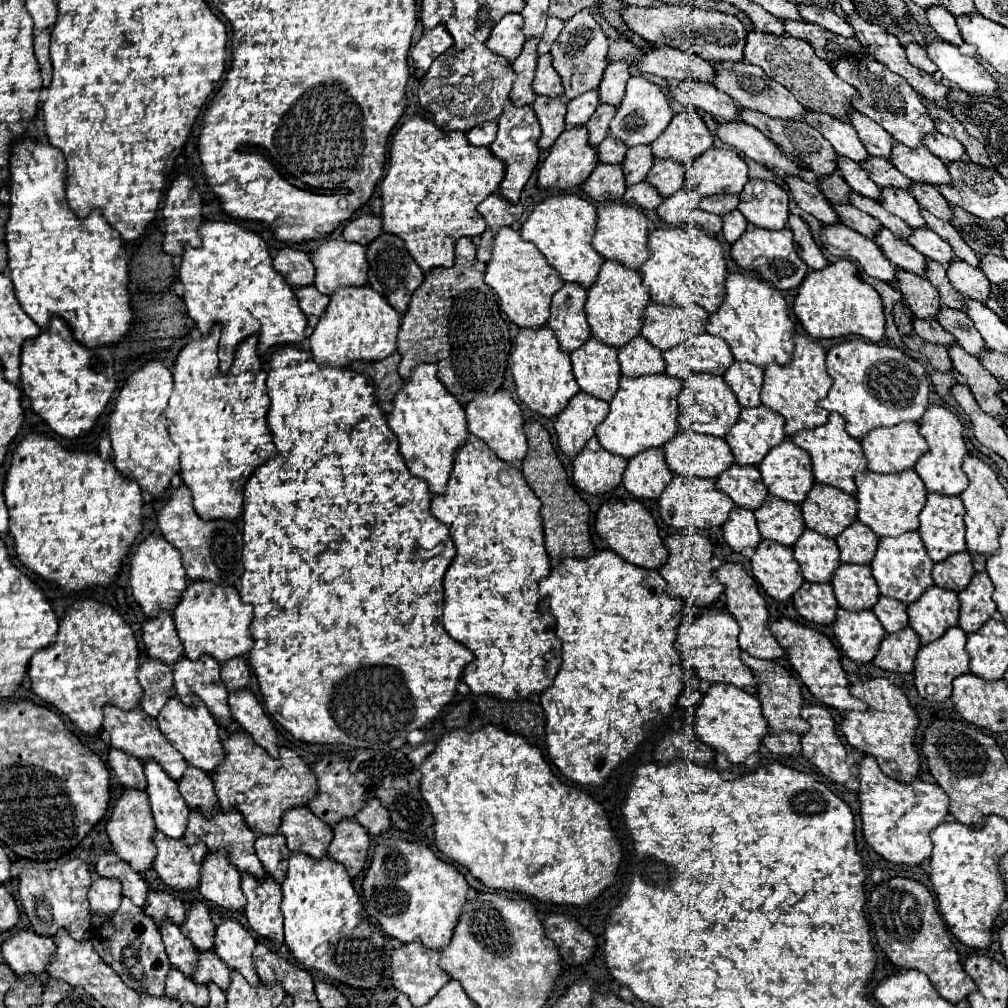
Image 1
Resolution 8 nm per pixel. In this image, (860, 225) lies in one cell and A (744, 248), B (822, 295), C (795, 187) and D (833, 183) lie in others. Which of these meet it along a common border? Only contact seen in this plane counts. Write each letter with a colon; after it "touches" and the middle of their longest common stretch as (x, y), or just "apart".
A: apart
B: apart
C: touches (834, 213)
D: touches (840, 203)

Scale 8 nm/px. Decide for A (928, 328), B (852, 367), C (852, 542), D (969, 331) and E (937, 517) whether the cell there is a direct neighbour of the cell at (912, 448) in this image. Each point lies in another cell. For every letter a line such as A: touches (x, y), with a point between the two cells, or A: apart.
A: apart
B: touches (889, 426)
C: apart
D: apart
E: apart

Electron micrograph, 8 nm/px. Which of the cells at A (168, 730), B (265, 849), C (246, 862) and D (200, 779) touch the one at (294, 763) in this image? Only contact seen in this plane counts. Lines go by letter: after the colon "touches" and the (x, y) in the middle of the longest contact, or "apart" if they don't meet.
A: touches (222, 759)
B: touches (267, 834)
C: touches (242, 816)
D: touches (214, 790)

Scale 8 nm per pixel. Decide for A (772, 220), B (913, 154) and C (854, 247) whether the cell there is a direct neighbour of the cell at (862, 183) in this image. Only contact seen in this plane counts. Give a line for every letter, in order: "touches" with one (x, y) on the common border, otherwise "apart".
A: apart
B: apart
C: apart

